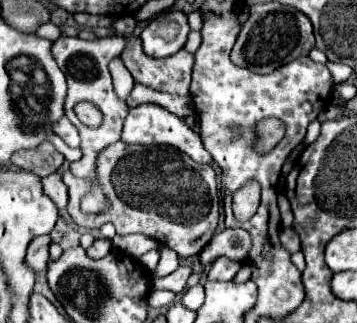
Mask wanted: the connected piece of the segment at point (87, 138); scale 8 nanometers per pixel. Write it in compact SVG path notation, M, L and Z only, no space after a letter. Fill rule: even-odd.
M60 36L52 46L52 54L54 54L54 58L56 58L60 70L64 72L66 82L68 82L68 96L66 96L66 102L64 102L64 110L66 110L66 116L70 118L70 122L80 132L82 158L78 162L72 162L70 170L72 170L74 176L84 178L90 184L88 194L82 198L82 212L86 212L86 214L102 214L110 206L110 200L106 198L102 186L96 182L96 158L104 148L108 148L110 144L120 140L122 124L124 124L124 118L128 114L128 104L116 96L114 86L112 86L112 76L110 76L110 70L108 70L108 62L122 54L124 44L126 44L126 40L122 36L108 36L108 38L94 38L94 40L80 40L80 38L72 38L72 36ZM82 100L94 102L104 112L102 126L88 128L76 118L72 108Z

